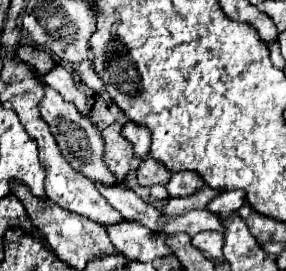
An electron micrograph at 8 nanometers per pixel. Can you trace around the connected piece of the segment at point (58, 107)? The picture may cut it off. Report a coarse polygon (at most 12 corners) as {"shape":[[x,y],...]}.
{"shape":[[44,86],[40,114],[62,156],[86,178],[116,184],[96,126]]}

